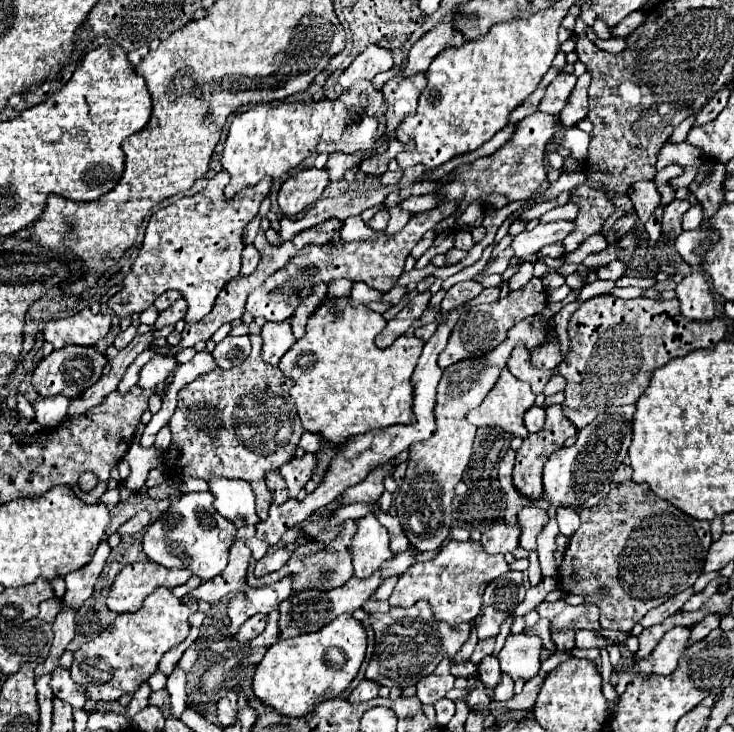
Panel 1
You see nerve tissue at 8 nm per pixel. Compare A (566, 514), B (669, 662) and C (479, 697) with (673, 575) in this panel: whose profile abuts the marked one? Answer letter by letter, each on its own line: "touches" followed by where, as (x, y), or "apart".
A: touches (579, 521)
B: apart
C: apart

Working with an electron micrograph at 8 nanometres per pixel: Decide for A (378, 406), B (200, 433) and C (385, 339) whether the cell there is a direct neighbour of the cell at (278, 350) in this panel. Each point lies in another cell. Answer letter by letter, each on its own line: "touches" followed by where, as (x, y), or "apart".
A: touches (285, 352)
B: touches (260, 353)
C: apart

